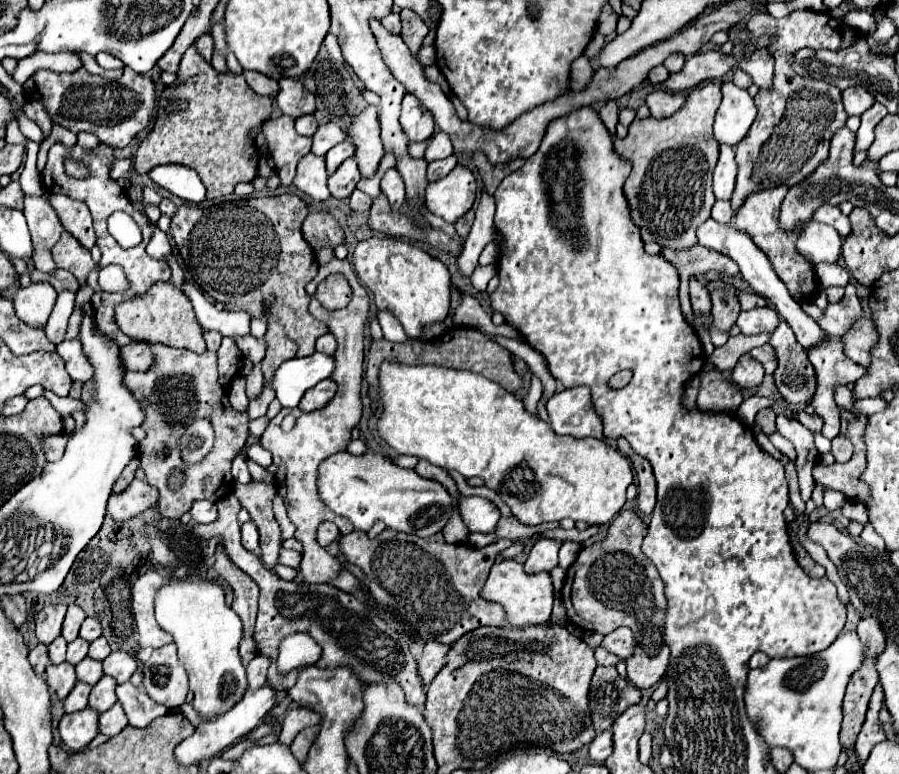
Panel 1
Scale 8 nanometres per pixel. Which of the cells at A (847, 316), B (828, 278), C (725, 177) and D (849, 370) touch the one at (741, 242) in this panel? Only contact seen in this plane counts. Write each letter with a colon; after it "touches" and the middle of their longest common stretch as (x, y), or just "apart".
A: touches (821, 327)
B: apart
C: apart
D: touches (816, 342)

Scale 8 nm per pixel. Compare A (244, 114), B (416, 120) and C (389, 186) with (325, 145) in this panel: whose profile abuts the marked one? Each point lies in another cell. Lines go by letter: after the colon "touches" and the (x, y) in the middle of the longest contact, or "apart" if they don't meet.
A: apart
B: apart
C: apart

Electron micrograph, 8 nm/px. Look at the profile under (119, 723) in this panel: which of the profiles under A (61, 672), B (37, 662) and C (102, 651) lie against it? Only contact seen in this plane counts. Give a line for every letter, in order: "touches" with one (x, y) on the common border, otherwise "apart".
A: apart
B: apart
C: apart

